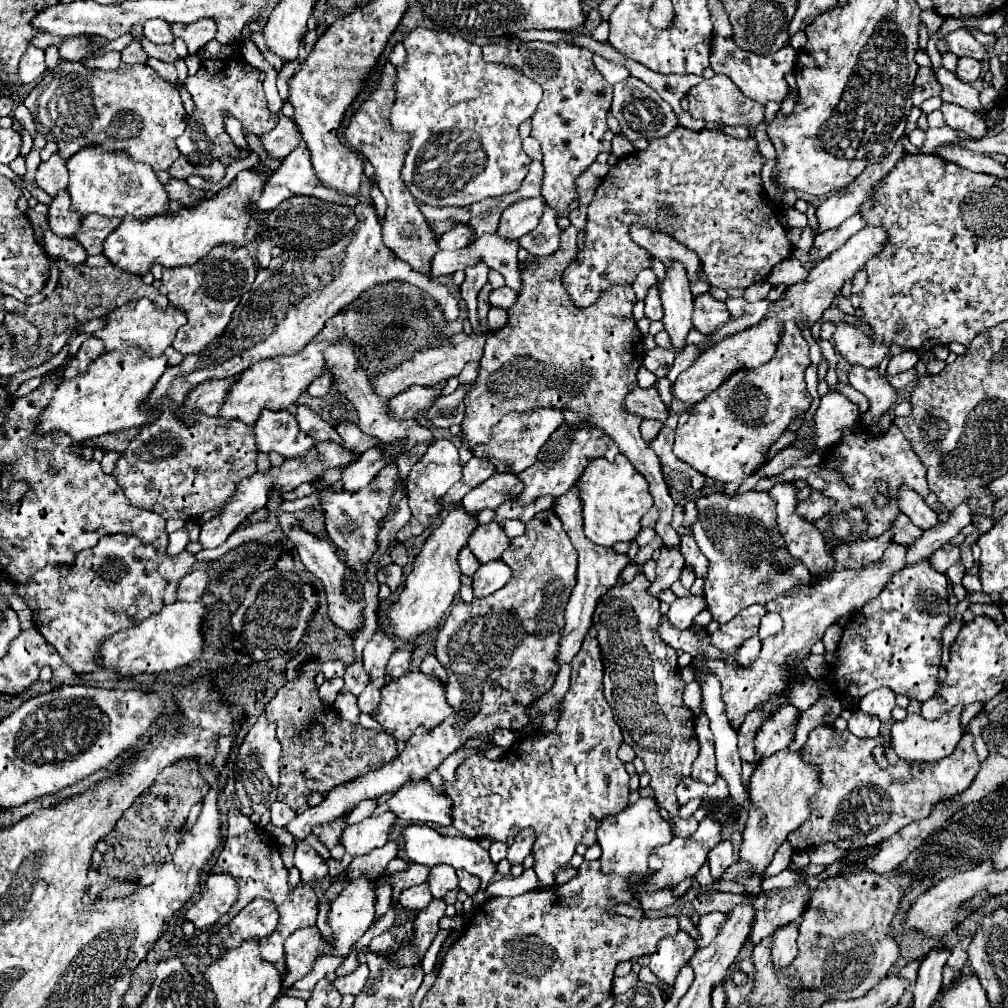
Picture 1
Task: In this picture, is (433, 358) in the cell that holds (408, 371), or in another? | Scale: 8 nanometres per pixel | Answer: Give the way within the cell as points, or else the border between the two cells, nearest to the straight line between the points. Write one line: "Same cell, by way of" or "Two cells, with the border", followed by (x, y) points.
Same cell, by way of (420, 364)

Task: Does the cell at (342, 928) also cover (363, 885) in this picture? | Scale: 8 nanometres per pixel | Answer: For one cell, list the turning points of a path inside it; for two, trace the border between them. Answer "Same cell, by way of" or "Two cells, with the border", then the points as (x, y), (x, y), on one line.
Same cell, by way of (347, 919)

